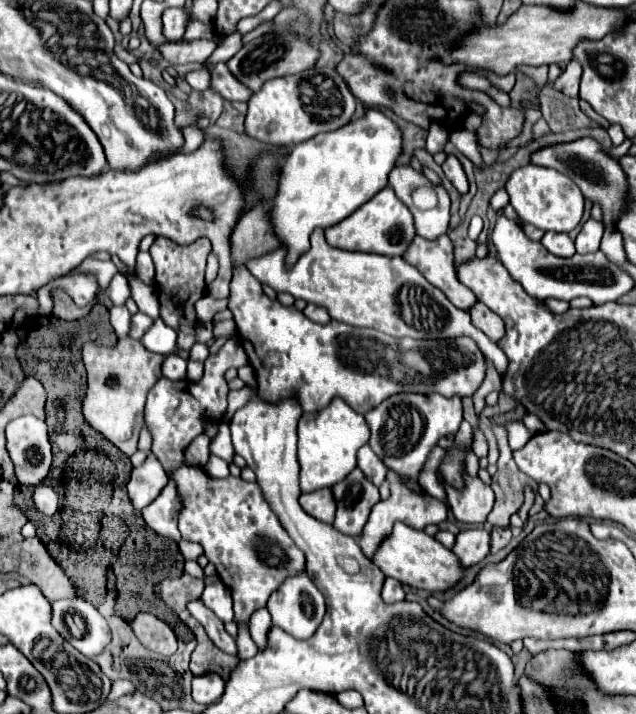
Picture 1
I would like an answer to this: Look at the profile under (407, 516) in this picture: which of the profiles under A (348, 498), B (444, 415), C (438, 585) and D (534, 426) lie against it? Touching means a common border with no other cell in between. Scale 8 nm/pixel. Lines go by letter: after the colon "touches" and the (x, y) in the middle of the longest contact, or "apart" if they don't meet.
A: touches (367, 518)
B: touches (397, 474)
C: touches (391, 532)
D: apart

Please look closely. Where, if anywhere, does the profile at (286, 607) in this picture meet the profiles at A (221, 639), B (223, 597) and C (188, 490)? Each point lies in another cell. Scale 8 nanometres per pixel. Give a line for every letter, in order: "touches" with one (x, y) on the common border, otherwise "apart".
A: apart
B: apart
C: touches (282, 585)

